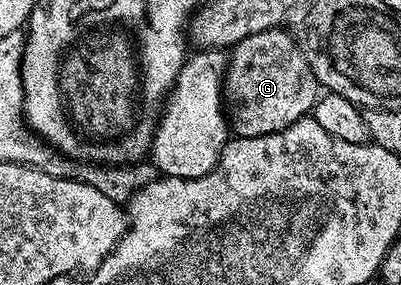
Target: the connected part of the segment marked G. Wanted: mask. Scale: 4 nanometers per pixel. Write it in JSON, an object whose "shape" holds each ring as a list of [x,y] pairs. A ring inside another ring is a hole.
{"shape":[[[277,27],[261,30],[261,34],[249,34],[249,38],[241,38],[241,42],[230,49],[227,70],[223,73],[223,102],[230,131],[236,137],[257,138],[285,130],[293,126],[293,122],[304,119],[320,98],[321,85],[299,49],[298,39],[283,31],[287,30]]]}

